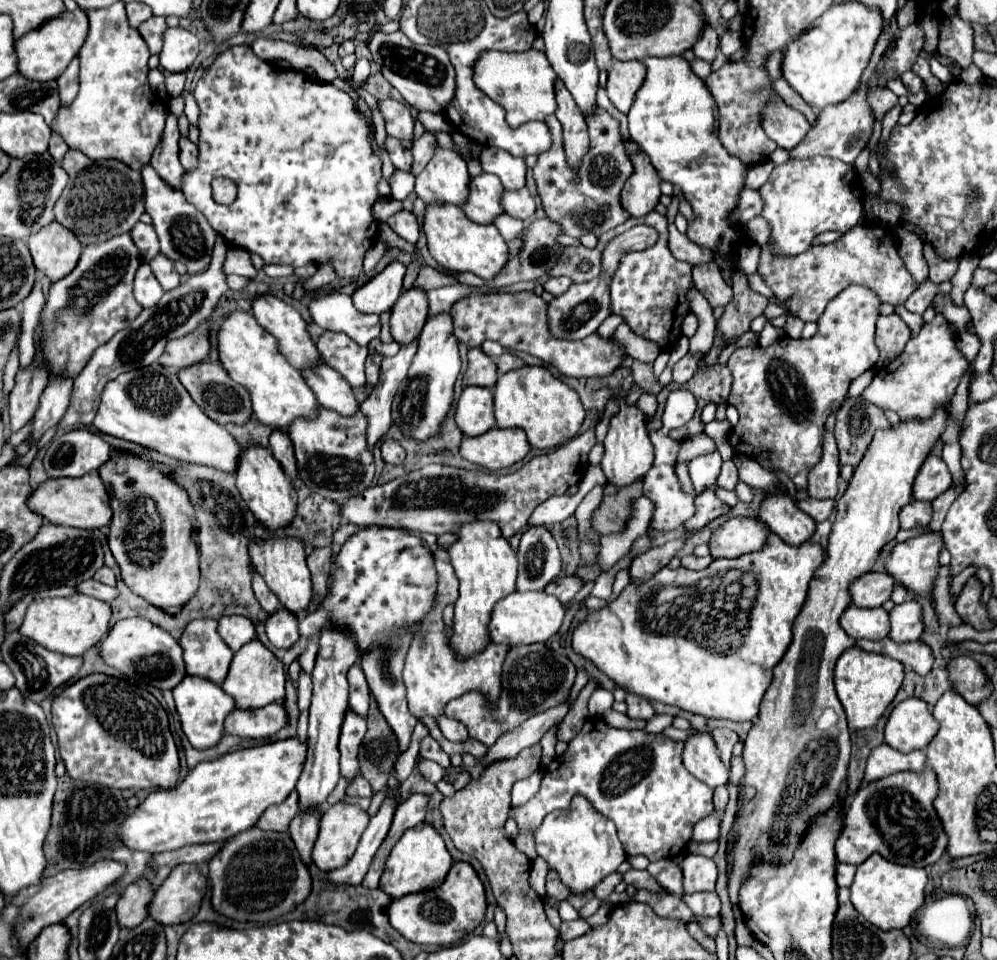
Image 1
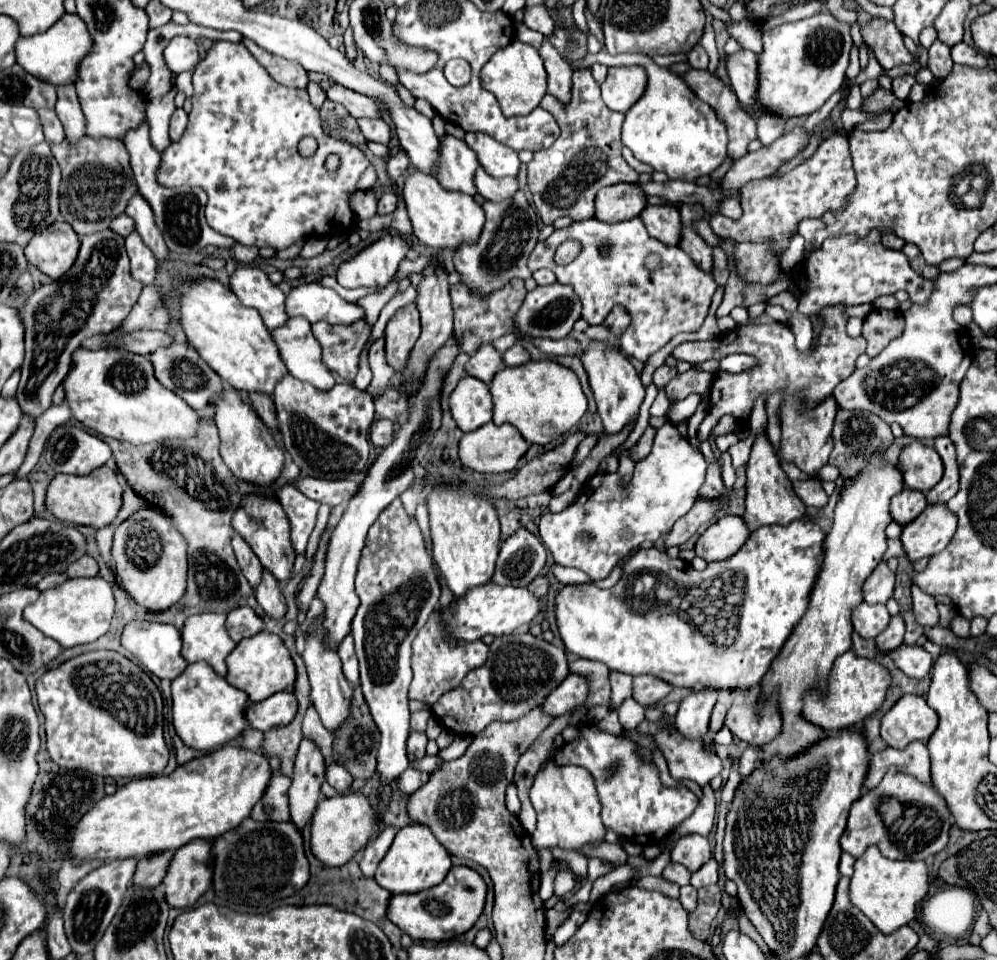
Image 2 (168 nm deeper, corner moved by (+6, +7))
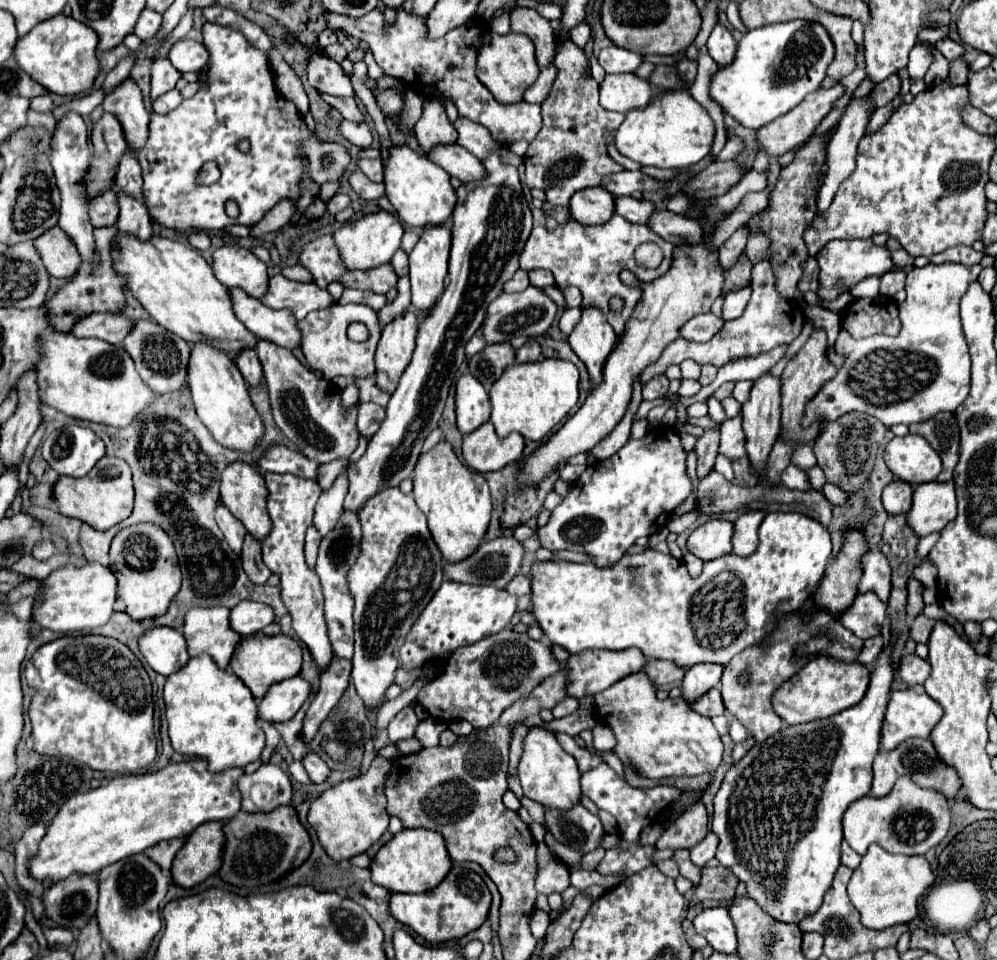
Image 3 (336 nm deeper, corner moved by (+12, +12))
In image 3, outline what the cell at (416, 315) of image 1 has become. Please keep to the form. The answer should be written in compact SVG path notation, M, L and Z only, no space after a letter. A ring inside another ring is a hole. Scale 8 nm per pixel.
M406 312L386 324L376 348L376 384L380 390L392 394L406 370L416 348L418 318Z

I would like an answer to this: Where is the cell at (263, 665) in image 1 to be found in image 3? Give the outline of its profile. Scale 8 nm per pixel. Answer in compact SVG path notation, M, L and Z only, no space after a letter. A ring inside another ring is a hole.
M252 634L248 638L242 638L240 646L236 648L236 654L232 656L230 668L232 672L250 688L250 692L254 694L254 698L264 698L266 690L282 680L294 678L300 672L302 666L302 646L286 636L286 634L278 634L278 636L264 636L264 634Z

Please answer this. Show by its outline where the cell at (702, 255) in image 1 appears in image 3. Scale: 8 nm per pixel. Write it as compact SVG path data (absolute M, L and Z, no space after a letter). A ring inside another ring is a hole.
M616 196L616 204L614 204L614 212L622 218L626 218L628 222L634 224L646 224L650 214L654 212L654 204L648 200L636 200L632 196Z

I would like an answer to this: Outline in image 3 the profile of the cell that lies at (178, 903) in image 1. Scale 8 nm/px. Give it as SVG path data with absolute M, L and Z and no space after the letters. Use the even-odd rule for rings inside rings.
M226 822L200 824L190 834L184 850L180 850L176 862L172 864L174 884L182 888L192 888L220 870L222 848L226 844L224 824Z

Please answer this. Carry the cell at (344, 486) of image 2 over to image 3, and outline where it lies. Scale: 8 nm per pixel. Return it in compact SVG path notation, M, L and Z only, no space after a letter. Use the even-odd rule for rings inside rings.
M272 444L262 458L258 458L258 468L268 470L268 472L278 472L278 474L296 474L304 478L316 478L318 464L308 460L304 454L290 450L288 446L282 444Z

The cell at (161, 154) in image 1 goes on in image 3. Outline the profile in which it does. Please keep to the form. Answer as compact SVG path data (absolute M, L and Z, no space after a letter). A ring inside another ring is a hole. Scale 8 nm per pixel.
M160 58L152 64L152 100L176 86L182 72L176 70L168 58Z

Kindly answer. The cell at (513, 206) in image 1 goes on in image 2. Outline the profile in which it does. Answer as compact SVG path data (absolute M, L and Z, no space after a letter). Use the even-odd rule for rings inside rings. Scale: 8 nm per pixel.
M482 167L478 169L478 175L474 177L474 183L476 183L476 189L478 193L486 199L486 201L504 201L504 199L510 199L516 195L518 191L518 181L514 177L502 177L502 179L496 179L492 175L488 175Z

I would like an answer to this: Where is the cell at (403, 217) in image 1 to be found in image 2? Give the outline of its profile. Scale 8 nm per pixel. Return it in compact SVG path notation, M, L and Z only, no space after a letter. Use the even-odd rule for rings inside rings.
M384 193L378 201L378 215L388 215L388 213L394 213L398 207L398 199L394 193Z

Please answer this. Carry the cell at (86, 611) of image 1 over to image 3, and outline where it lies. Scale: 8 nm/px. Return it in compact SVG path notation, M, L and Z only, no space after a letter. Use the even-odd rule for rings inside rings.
M86 562L84 566L66 564L44 580L44 600L34 606L34 622L60 634L82 634L104 626L114 614L116 576L110 566Z

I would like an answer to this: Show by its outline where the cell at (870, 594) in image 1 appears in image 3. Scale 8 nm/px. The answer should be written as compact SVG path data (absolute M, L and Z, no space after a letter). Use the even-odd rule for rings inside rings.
M868 550L860 560L862 578L858 582L858 592L874 592L882 602L890 596L890 566L880 550Z

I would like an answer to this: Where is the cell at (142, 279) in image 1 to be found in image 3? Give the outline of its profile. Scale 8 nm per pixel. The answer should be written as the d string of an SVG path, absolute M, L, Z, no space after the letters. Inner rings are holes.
M116 190L116 196L118 196L118 208L120 208L116 228L128 234L136 234L140 240L148 240L152 234L152 220L146 204L122 190Z

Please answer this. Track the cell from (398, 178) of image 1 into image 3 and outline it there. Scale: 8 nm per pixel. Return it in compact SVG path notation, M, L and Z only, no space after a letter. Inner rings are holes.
M342 120L340 124L340 134L356 144L358 148L368 148L372 144L372 134L368 130L368 126L364 122L350 122L350 120Z

